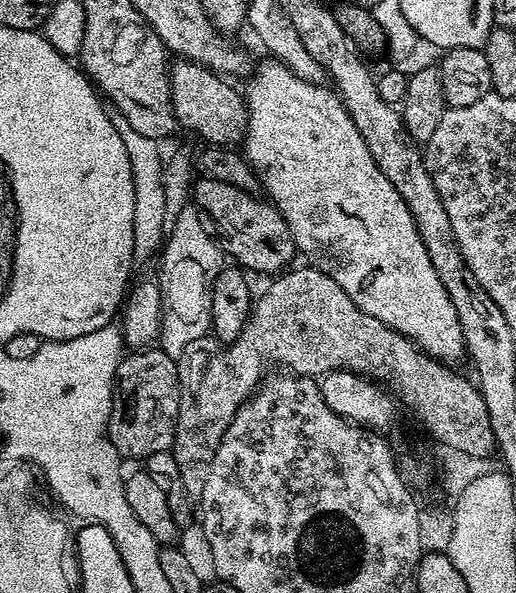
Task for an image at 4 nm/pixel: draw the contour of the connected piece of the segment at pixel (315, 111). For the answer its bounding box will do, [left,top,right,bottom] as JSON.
[242,60,466,364]

